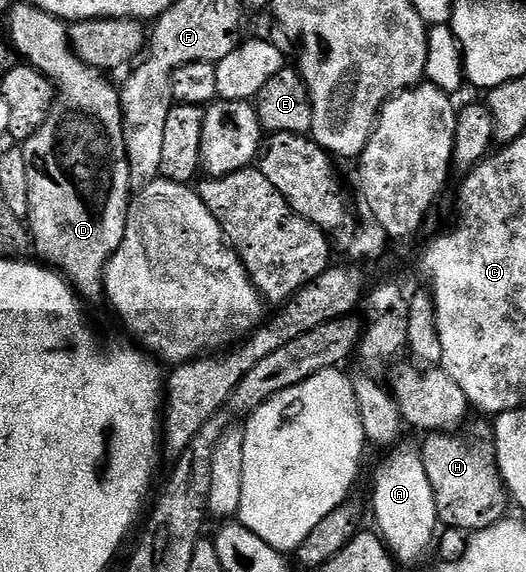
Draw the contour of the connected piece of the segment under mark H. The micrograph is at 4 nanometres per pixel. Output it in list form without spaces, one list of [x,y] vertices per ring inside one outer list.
[[[430,434],[427,442],[421,443],[424,472],[428,472],[428,480],[436,496],[439,523],[454,530],[477,532],[507,517],[508,491],[491,443],[461,442],[454,437],[458,436]]]

